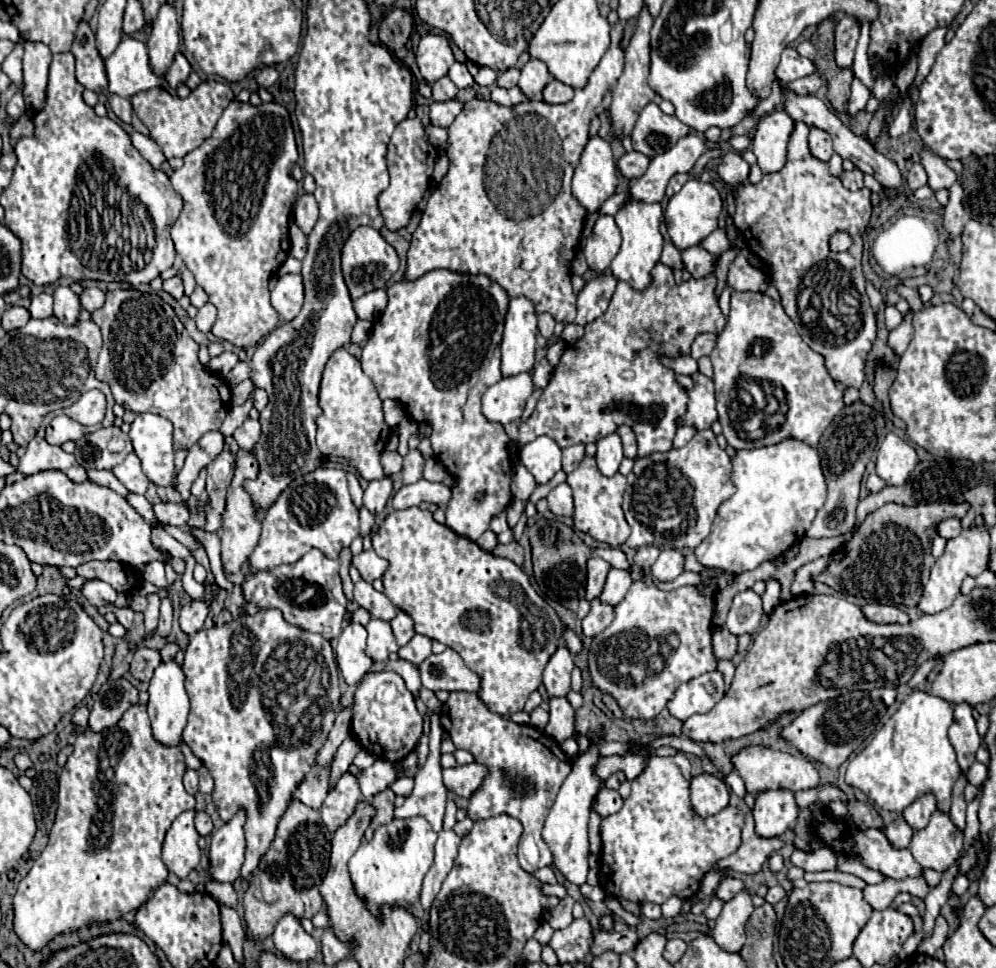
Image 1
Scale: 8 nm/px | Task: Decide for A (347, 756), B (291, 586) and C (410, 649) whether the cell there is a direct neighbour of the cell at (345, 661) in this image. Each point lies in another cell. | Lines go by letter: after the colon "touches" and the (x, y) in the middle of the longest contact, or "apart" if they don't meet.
A: apart
B: touches (341, 629)
C: apart

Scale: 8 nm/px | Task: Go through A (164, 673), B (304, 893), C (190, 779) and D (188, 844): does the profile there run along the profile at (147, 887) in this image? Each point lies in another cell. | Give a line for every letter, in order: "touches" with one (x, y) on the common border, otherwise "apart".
A: touches (152, 730)
B: apart
C: touches (184, 785)
D: touches (164, 838)

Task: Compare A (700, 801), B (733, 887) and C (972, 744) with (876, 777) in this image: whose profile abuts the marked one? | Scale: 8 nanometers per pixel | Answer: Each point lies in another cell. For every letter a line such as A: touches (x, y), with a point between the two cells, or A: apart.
A: apart
B: apart
C: touches (950, 739)

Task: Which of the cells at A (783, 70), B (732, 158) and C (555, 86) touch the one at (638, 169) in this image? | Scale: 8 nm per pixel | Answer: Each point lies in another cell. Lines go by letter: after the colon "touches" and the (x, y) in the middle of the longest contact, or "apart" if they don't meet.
A: apart
B: apart
C: apart

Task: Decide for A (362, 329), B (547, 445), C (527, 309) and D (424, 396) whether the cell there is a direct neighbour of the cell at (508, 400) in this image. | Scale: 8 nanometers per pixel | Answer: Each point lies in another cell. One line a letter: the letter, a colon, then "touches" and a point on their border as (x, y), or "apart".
A: apart
B: apart
C: touches (517, 374)
D: touches (481, 405)

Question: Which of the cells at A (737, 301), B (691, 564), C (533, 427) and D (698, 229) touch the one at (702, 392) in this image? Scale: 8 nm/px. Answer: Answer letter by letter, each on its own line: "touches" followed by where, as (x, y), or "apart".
A: touches (715, 398)
B: apart
C: touches (686, 407)
D: apart

